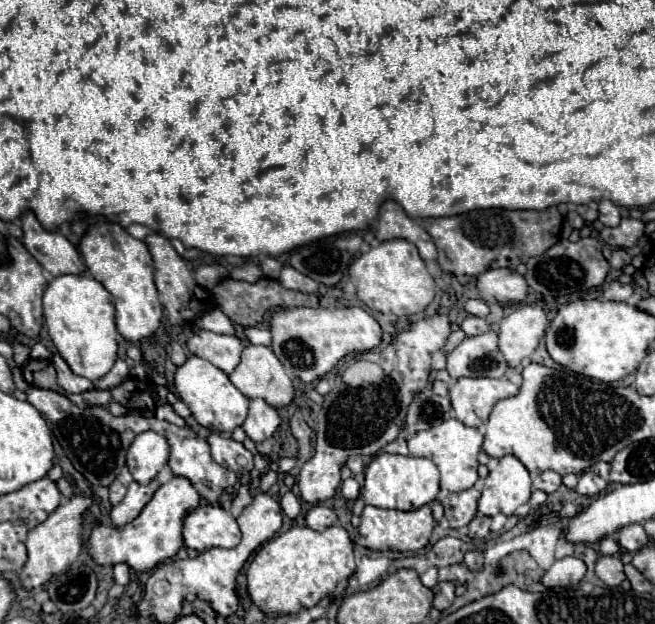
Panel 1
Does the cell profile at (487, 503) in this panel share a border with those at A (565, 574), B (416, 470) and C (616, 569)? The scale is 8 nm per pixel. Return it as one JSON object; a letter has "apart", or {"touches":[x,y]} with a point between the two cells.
{"A":"apart","B":"apart","C":"apart"}

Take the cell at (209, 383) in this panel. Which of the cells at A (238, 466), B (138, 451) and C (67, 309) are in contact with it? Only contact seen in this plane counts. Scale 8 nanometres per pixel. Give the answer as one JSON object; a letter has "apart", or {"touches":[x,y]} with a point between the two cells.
{"A":{"touches":[220,432]},"B":"apart","C":"apart"}

